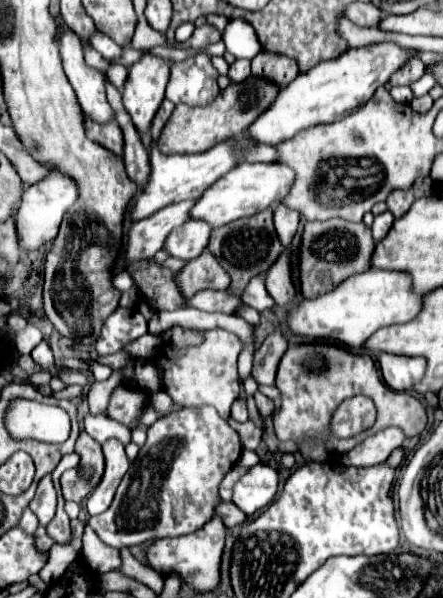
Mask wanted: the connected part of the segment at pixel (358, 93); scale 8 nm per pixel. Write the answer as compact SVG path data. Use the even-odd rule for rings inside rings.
M374 44L366 48L350 48L334 60L320 62L284 86L278 92L278 100L274 100L274 104L270 104L270 108L258 116L258 120L254 120L254 124L246 130L246 136L254 136L254 140L262 140L262 144L276 146L282 140L290 140L290 136L302 132L302 128L340 120L340 116L366 104L374 90L384 86L392 72L396 72L410 58L412 50L408 48L400 48L396 44Z

